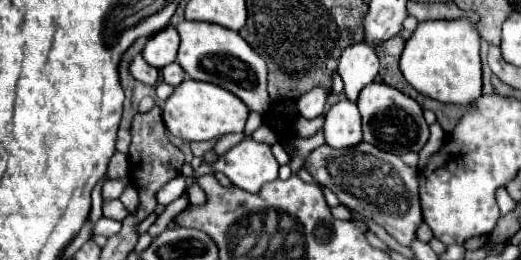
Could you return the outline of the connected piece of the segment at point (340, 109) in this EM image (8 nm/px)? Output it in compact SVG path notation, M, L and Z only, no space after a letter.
M339 101L325 115L325 141L335 149L361 143L361 115L353 101Z

